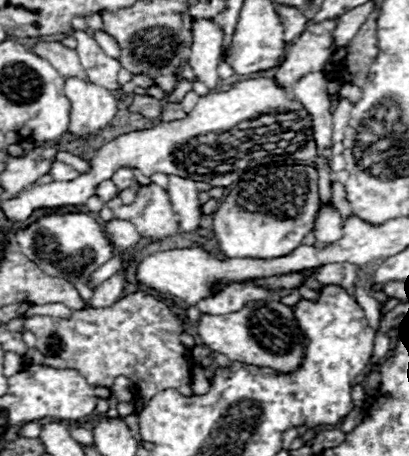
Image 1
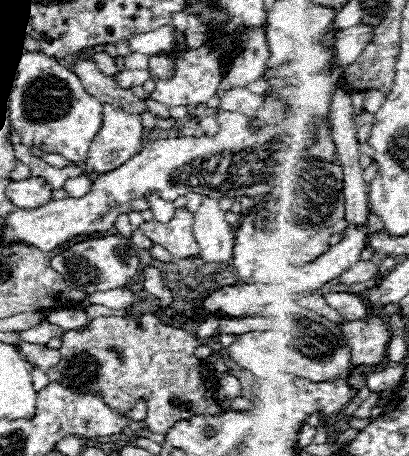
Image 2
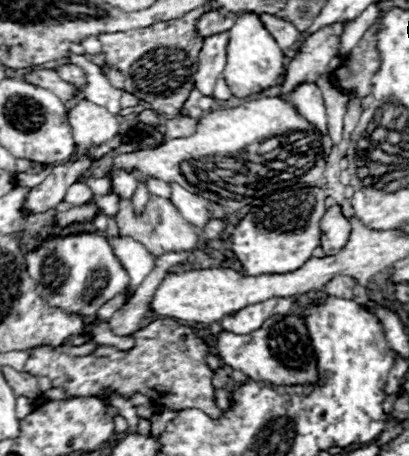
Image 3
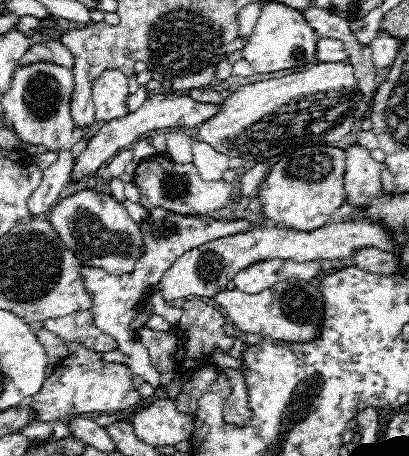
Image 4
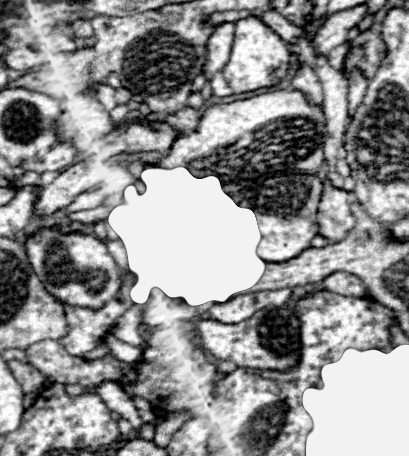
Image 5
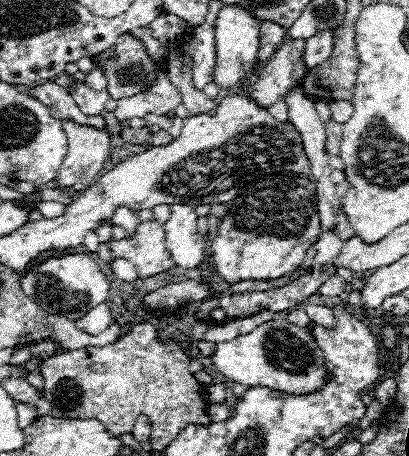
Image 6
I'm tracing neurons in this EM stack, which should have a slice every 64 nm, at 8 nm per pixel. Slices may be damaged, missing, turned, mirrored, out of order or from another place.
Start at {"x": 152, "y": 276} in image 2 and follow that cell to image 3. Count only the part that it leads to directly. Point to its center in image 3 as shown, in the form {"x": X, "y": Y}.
{"x": 168, "y": 363}

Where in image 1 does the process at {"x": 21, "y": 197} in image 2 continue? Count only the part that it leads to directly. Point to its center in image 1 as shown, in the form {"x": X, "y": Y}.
{"x": 21, "y": 173}

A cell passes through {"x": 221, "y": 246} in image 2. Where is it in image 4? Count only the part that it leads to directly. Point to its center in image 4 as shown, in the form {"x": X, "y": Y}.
{"x": 211, "y": 165}

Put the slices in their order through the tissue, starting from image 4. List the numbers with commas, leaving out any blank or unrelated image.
4, 5, 3, 1, 6, 2

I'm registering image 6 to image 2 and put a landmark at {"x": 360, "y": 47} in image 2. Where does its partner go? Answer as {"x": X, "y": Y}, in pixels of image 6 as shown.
{"x": 316, "y": 62}

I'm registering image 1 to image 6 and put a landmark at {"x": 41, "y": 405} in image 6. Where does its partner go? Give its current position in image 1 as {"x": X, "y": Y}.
{"x": 31, "y": 357}

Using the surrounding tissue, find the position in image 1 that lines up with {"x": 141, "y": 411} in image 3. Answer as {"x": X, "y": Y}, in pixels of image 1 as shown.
{"x": 121, "y": 390}

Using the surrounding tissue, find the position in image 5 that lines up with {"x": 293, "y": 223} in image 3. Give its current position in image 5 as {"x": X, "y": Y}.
{"x": 290, "y": 211}

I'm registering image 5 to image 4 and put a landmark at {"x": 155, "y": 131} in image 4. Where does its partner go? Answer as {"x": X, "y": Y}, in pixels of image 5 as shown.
{"x": 130, "y": 155}

